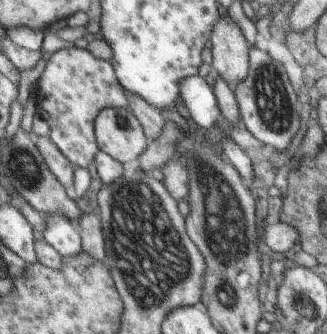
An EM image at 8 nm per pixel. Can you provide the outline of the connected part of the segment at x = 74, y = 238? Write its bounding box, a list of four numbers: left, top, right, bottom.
[43,213,81,257]

